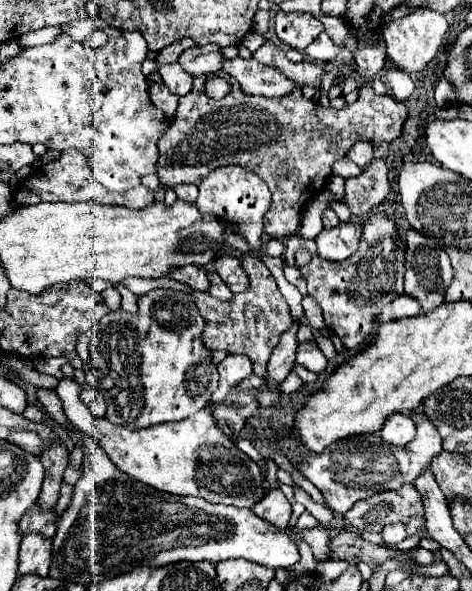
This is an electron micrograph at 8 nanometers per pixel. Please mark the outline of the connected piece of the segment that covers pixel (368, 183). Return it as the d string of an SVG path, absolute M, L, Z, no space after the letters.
M373 159L357 177L345 181L345 205L355 217L371 215L389 195L389 169L383 159Z

